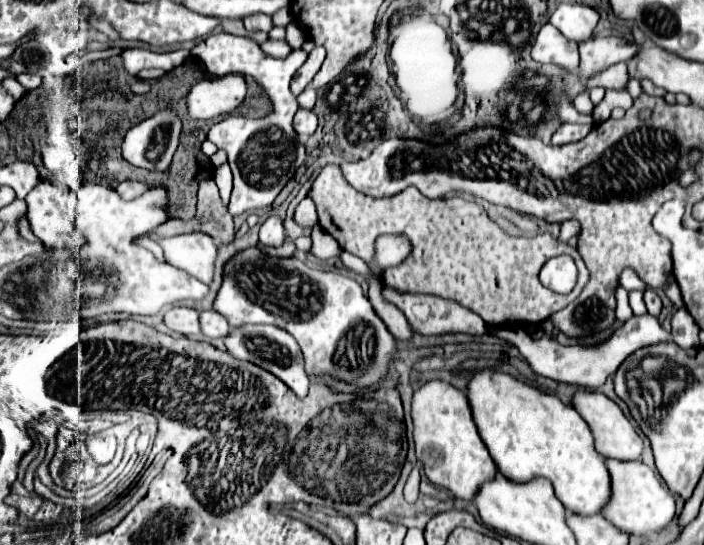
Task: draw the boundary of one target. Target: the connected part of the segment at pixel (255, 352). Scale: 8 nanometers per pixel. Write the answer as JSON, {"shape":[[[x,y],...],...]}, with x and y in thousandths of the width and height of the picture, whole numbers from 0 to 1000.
{"shape":[[[351,596],[351,600],[339,600],[334,604],[322,622],[320,622],[322,644],[342,659],[342,662],[357,662],[368,673],[374,673],[376,681],[393,688],[405,706],[411,706],[422,728],[433,728],[439,717],[439,692],[433,684],[433,662],[428,651],[428,637],[422,633],[422,626],[396,600],[388,596]]]}

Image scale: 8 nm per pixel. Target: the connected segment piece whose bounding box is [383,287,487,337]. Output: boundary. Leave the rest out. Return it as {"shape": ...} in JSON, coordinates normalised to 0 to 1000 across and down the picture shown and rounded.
{"shape":[[[544,527],[544,545],[555,556],[561,556],[575,582],[581,585],[584,600],[589,611],[595,615],[635,615],[635,611],[666,611],[666,615],[689,615],[692,611],[692,596],[686,593],[686,585],[680,578],[675,578],[672,571],[649,560],[646,552],[635,552],[635,549],[621,549],[615,541],[584,541],[584,538],[564,538],[558,530]]]}

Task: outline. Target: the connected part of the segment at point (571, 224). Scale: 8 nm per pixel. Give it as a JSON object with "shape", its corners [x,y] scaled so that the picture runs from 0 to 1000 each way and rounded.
{"shape":[[[808,402],[808,406],[803,406],[800,413],[797,413],[797,439],[803,439],[803,442],[808,442],[811,435],[817,435],[817,431],[822,431],[822,424],[825,424],[825,413],[822,413],[822,406],[817,406],[817,402]]]}

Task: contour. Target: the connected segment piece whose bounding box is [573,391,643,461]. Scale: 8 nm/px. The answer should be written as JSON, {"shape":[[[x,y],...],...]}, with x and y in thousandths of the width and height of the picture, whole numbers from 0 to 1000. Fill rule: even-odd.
{"shape":[[[822,717],[814,728],[814,747],[837,776],[837,783],[839,783],[839,791],[845,798],[848,828],[857,839],[862,839],[862,842],[879,842],[879,846],[905,846],[905,842],[911,842],[911,831],[913,831],[913,802],[902,791],[899,776],[888,765],[888,758],[882,754],[882,747],[874,736],[868,736],[857,721]]]}

